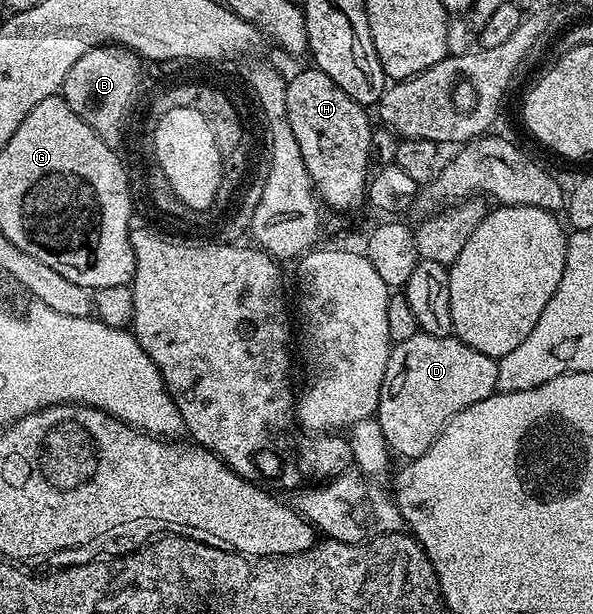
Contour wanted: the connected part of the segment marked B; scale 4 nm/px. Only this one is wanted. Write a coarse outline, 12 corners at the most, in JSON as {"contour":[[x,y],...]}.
{"contour":[[122,45],[79,55],[60,96],[117,147],[142,58]]}

